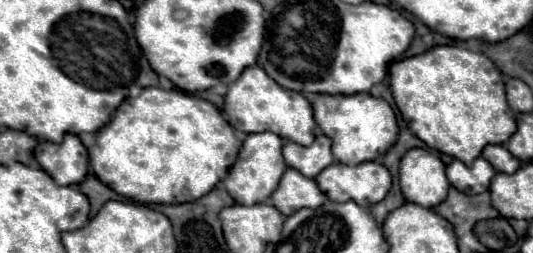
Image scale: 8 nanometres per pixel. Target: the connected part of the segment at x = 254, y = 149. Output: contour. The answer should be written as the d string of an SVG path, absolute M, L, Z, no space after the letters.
M270 131L252 133L242 143L238 159L230 167L230 171L224 179L224 187L236 203L256 205L256 203L262 203L264 199L268 199L270 193L274 193L284 171L286 171L286 163L284 163L284 157L282 157L282 139L276 133L270 133Z

